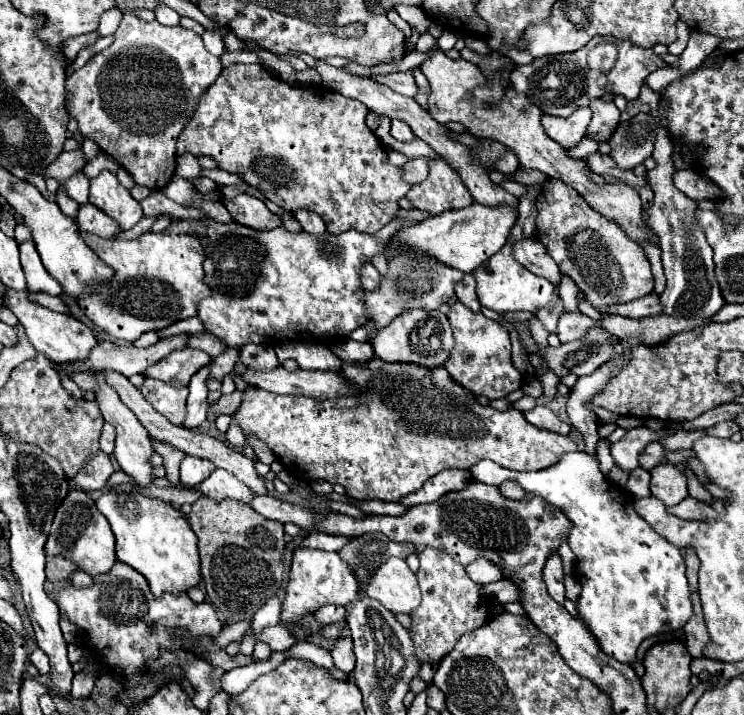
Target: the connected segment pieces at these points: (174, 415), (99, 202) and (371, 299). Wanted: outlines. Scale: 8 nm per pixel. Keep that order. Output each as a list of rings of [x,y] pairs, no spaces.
[[[145,378],[145,384],[141,388],[141,394],[145,394],[145,400],[163,414],[169,422],[183,424],[185,420],[185,400],[187,400],[187,388],[185,386],[171,386],[167,382]]]
[[[103,170],[99,176],[91,180],[89,202],[95,204],[113,220],[117,220],[121,230],[133,228],[143,218],[143,212],[137,200],[109,170]]]
[[[401,254],[389,262],[389,274],[381,276],[381,286],[377,292],[365,292],[367,302],[367,316],[375,320],[377,328],[387,326],[387,322],[411,308],[425,308],[433,310],[443,302],[449,302],[453,296],[453,286],[463,278],[463,272],[453,270],[449,266],[441,266],[441,262],[433,262],[423,254]]]

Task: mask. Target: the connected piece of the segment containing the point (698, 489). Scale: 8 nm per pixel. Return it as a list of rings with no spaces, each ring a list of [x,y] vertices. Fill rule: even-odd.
[[[685,471],[685,475],[687,477],[689,496],[710,504],[713,497],[707,490],[703,489],[697,476],[692,471]]]

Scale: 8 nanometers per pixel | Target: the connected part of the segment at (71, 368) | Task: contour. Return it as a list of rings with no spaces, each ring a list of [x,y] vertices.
[[[187,334],[159,340],[155,346],[149,346],[149,348],[137,348],[133,344],[117,346],[113,342],[99,342],[85,360],[61,364],[61,370],[63,370],[63,374],[71,376],[73,372],[111,368],[125,376],[133,376],[133,374],[143,374],[155,362],[159,362],[173,350],[179,350],[185,346],[187,346]]]

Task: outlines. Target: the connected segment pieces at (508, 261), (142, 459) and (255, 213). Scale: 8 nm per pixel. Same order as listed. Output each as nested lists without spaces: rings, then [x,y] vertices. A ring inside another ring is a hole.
[[[509,242],[507,246],[501,248],[501,252],[497,252],[493,258],[489,258],[489,262],[485,262],[483,266],[479,266],[473,272],[475,280],[477,280],[477,296],[481,306],[495,310],[499,314],[503,312],[515,312],[515,310],[525,310],[531,314],[537,314],[539,308],[555,308],[557,302],[561,300],[557,294],[557,286],[551,284],[549,280],[529,272],[527,268],[523,268],[511,254],[509,254]]]
[[[95,372],[95,376],[99,380],[99,390],[95,392],[95,396],[97,396],[97,402],[99,402],[101,414],[103,414],[105,422],[109,422],[109,424],[113,424],[117,428],[117,440],[115,440],[115,452],[113,452],[113,456],[119,462],[121,470],[125,474],[129,474],[135,480],[137,486],[151,488],[153,486],[153,480],[155,480],[155,476],[153,476],[153,464],[149,460],[155,454],[153,444],[151,444],[151,436],[143,428],[143,424],[137,420],[137,416],[119,400],[117,392],[113,388],[105,386],[105,378],[101,378],[99,372]]]
[[[239,192],[233,198],[225,198],[223,204],[229,210],[231,218],[237,220],[239,224],[245,224],[245,226],[251,226],[257,230],[269,230],[269,228],[281,226],[281,218],[277,214],[273,214],[263,204],[263,200],[247,194],[247,192]]]

